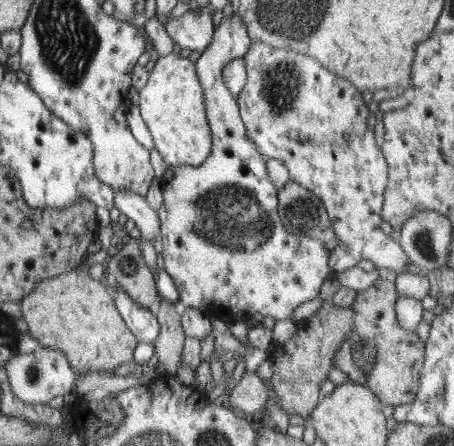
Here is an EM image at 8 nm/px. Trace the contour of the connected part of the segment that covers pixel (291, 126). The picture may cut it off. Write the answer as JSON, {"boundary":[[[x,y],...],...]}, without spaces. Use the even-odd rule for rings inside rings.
{"boundary":[[[254,40],[253,45],[249,48],[244,59],[245,65],[248,67],[248,83],[245,84],[242,91],[236,94],[235,97],[240,105],[241,117],[244,119],[247,127],[248,136],[257,144],[257,149],[260,150],[266,159],[279,159],[288,168],[291,181],[296,182],[298,185],[305,186],[306,189],[315,193],[322,200],[322,204],[324,205],[324,208],[326,208],[332,226],[334,226],[334,234],[336,234],[336,238],[338,238],[338,247],[334,247],[330,252],[330,268],[332,268],[335,273],[344,272],[345,270],[354,267],[354,265],[358,266],[360,261],[368,260],[375,265],[376,269],[385,268],[392,270],[397,274],[406,273],[407,266],[405,265],[412,264],[410,258],[406,256],[406,252],[402,250],[400,243],[394,241],[394,239],[386,235],[386,233],[380,228],[383,221],[381,219],[381,211],[384,201],[383,193],[388,183],[388,164],[382,150],[378,147],[378,143],[374,140],[374,132],[370,132],[366,125],[369,110],[368,104],[366,106],[362,101],[362,93],[355,89],[351,83],[344,81],[340,76],[332,75],[330,71],[322,69],[312,57],[304,57],[302,53],[290,49],[286,44],[273,45],[264,40]],[[334,117],[342,121],[342,129],[340,129],[340,133],[346,135],[348,139],[338,141],[340,137],[336,137],[336,131],[334,131],[334,121],[332,121]]]}

